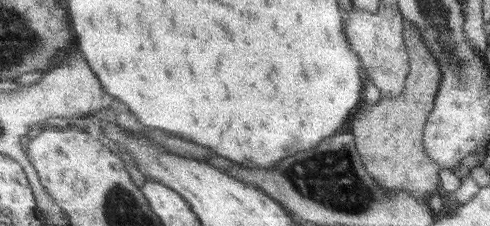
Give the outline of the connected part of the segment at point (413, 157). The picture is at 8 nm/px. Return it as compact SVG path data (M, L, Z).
M405 19L404 40L411 60L411 71L402 95L396 98L381 97L376 104L367 105L362 100L359 109L352 115L351 130L363 156L365 168L376 181L391 192L404 189L417 200L427 201L430 194L441 192L440 164L427 153L425 148L426 124L435 107L440 90L442 67L436 55L422 39L422 31L416 23Z

